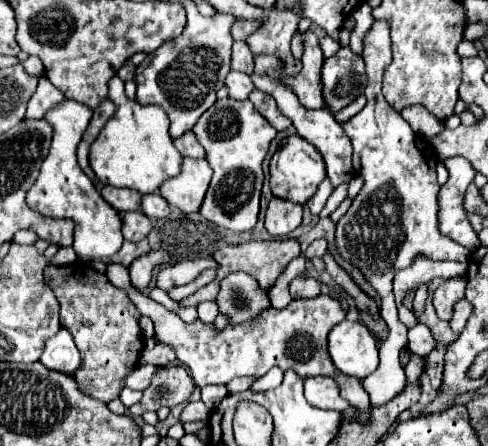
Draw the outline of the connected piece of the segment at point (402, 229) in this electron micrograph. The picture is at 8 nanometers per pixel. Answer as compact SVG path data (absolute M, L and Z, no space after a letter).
M374 21L366 33L361 54L367 74L366 107L354 115L344 131L354 147L354 171L364 177L364 187L356 195L352 207L338 221L336 241L344 259L352 261L372 283L382 299L380 315L388 326L388 338L379 346L378 369L362 381L370 395L370 403L382 405L396 397L404 385L406 376L400 363L400 351L408 343L408 328L400 323L398 309L392 293L392 277L398 269L414 263L418 255L432 261L462 261L466 263L470 251L456 241L444 237L438 231L438 191L436 181L436 153L434 157L420 149L420 139L416 139L410 125L394 111L382 95L383 75L392 60L390 24Z

